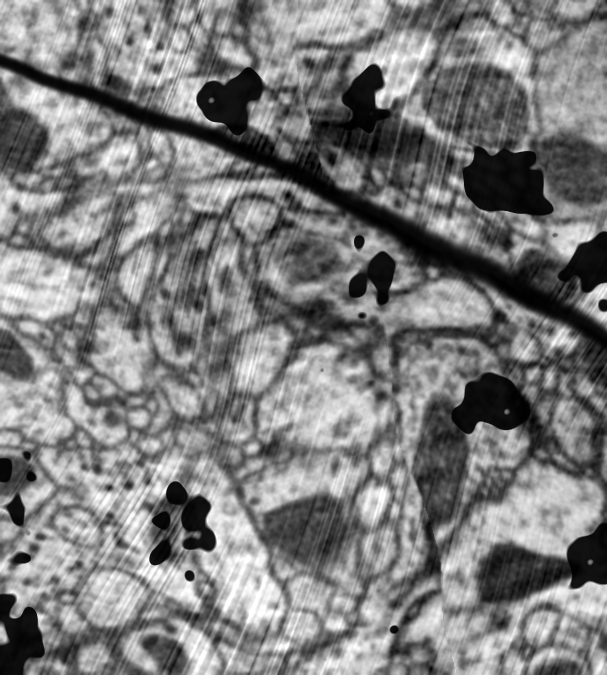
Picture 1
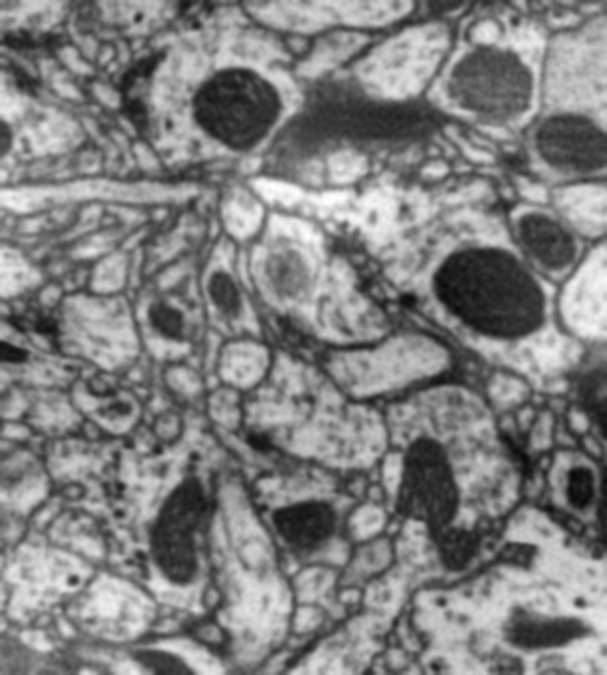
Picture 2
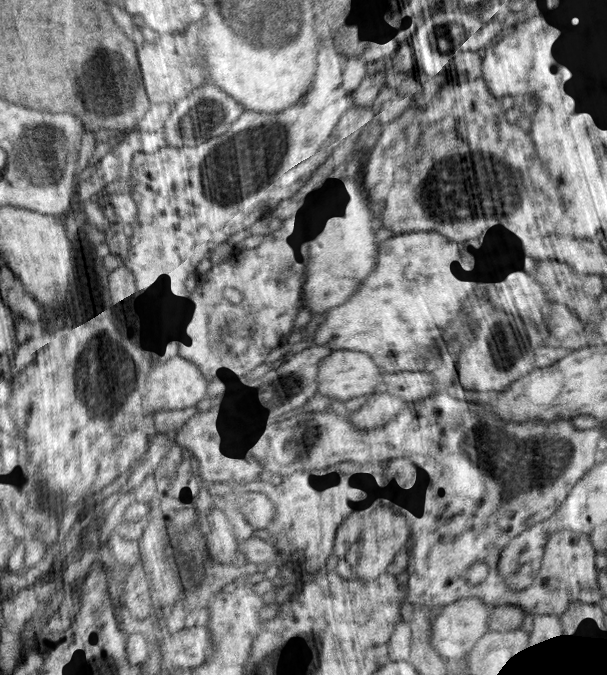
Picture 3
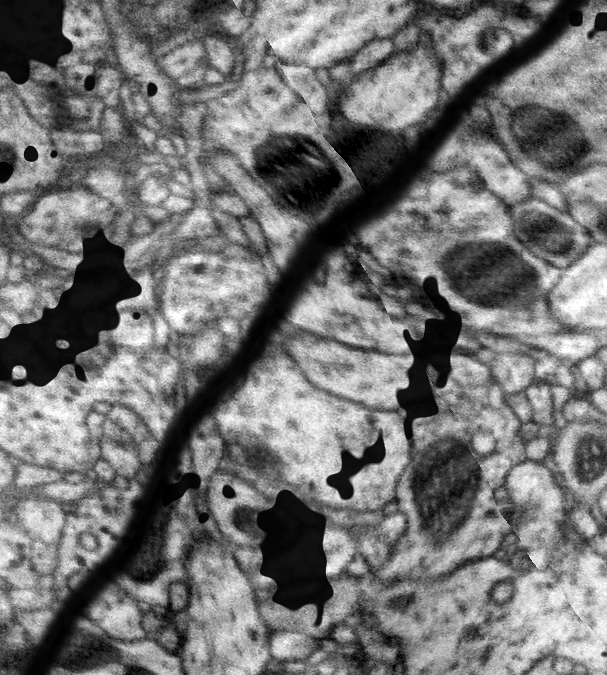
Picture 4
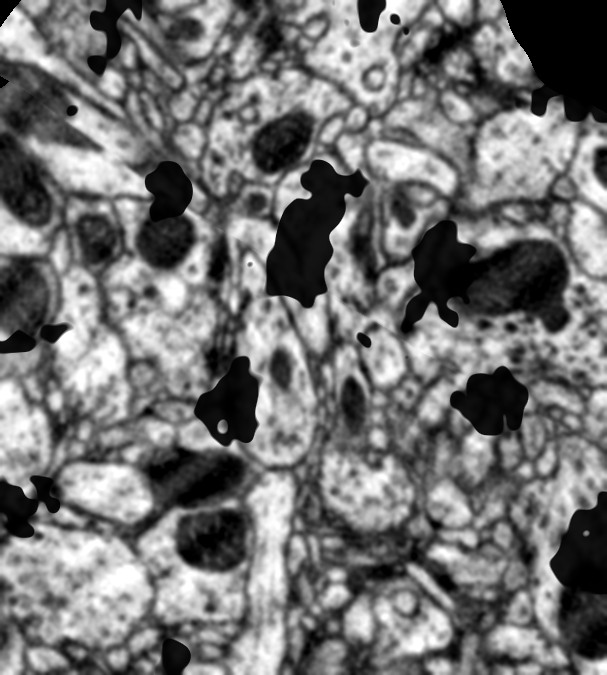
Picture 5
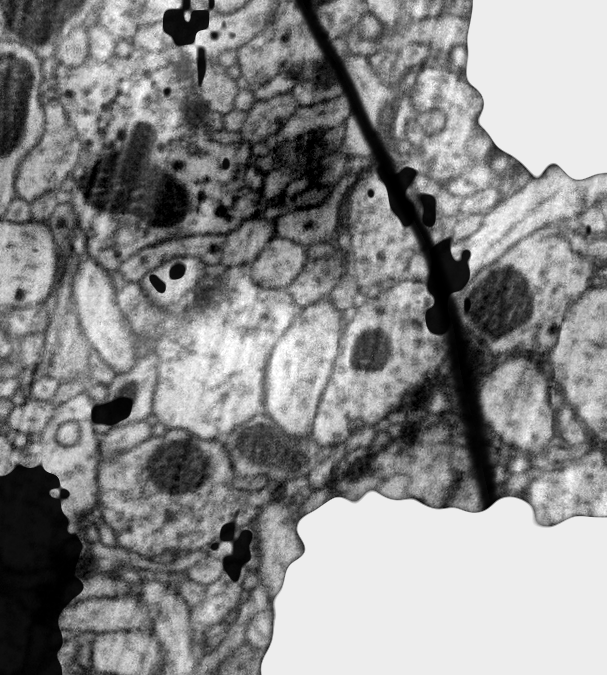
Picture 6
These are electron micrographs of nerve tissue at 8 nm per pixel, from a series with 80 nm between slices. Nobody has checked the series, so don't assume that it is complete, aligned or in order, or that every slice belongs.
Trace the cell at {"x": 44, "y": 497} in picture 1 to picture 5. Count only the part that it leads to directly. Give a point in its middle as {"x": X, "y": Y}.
{"x": 603, "y": 405}

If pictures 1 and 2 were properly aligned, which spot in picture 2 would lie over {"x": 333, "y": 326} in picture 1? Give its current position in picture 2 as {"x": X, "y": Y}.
{"x": 307, "y": 345}

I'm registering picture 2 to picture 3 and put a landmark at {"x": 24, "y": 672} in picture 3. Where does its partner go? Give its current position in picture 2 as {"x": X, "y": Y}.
{"x": 9, "y": 68}

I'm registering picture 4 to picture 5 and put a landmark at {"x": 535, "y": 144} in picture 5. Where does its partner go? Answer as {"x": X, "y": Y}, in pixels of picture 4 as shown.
{"x": 215, "y": 668}

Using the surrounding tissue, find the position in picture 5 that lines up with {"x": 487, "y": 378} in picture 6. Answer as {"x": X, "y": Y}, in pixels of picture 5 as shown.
{"x": 161, "y": 493}

